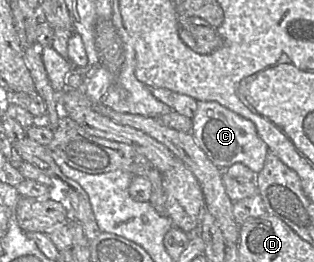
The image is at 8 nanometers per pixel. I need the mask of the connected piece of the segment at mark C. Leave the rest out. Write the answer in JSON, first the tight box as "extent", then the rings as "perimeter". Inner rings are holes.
{"extent":[191,101,269,174],"perimeter":[[[200,101],[193,119],[191,133],[209,160],[222,171],[234,163],[242,163],[258,174],[269,153],[254,123],[216,101]]]}

